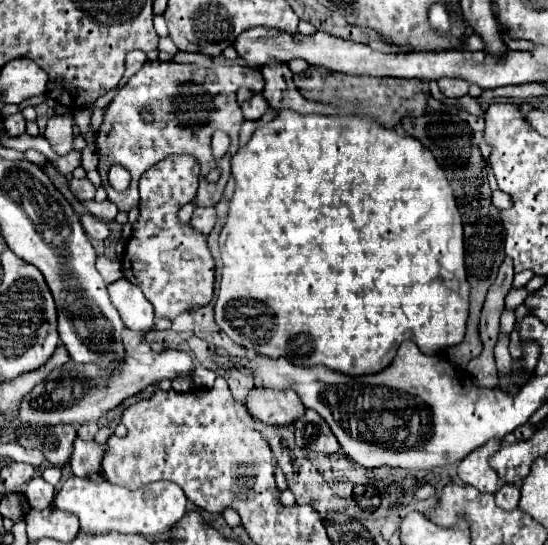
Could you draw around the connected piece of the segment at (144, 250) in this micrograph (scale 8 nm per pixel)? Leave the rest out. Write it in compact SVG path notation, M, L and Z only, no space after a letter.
M167 156L149 168L139 180L141 204L139 220L133 226L133 236L127 242L121 258L123 278L139 286L145 298L155 306L157 318L175 320L185 310L205 306L213 296L215 262L207 250L203 234L189 224L179 224L177 212L183 204L191 202L197 192L199 162L193 156Z

